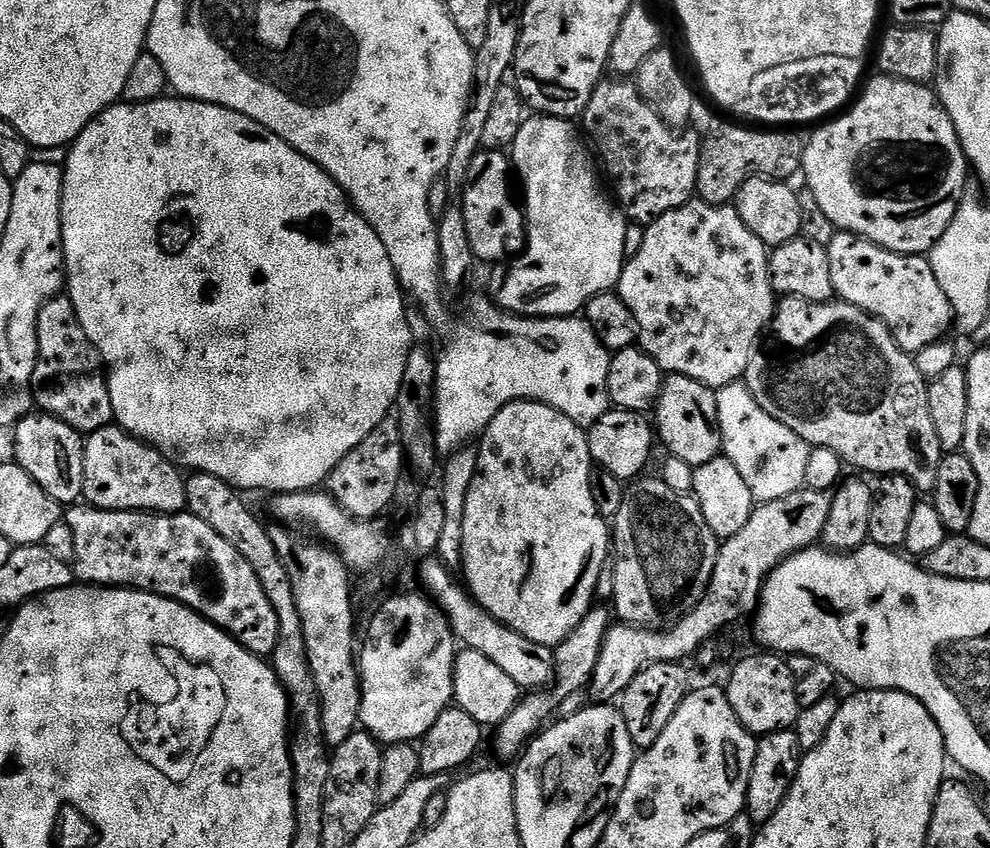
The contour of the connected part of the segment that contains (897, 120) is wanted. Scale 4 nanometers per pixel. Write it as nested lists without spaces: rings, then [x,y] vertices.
[[[876,74],[866,84],[864,93],[863,88],[859,93],[860,101],[858,96],[847,111],[821,123],[817,127],[821,128],[807,137],[802,165],[802,176],[808,179],[807,191],[818,200],[822,213],[836,230],[852,232],[903,256],[924,256],[946,234],[946,226],[954,222],[954,214],[966,198],[968,176],[970,180],[968,159],[950,114],[946,114],[939,96],[929,85],[883,74]]]

